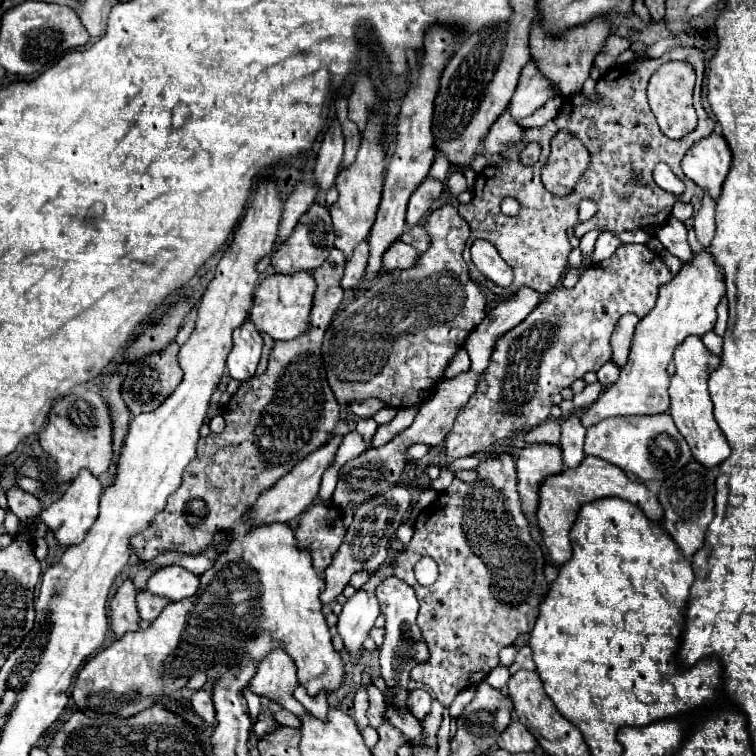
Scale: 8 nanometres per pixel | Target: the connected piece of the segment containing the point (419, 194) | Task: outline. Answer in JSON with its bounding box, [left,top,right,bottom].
[406,178,444,228]

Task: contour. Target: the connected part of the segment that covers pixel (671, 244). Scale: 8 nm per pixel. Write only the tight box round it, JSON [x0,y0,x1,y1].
[656,216,692,262]

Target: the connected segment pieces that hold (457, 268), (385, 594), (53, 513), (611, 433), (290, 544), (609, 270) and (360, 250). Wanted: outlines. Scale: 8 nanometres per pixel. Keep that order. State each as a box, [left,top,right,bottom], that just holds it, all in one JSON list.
[[322,204,486,408],[376,576,428,744],[40,470,102,546],[584,412,692,482],[72,518,344,718],[446,244,672,464],[342,240,368,288]]

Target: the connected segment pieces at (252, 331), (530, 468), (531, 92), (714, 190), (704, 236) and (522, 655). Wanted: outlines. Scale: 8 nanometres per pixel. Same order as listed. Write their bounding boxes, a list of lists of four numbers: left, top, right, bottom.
[[228,320,264,382],[516,444,564,530],[508,62,558,122],[682,132,732,198],[694,192,716,248],[510,646,536,674]]

